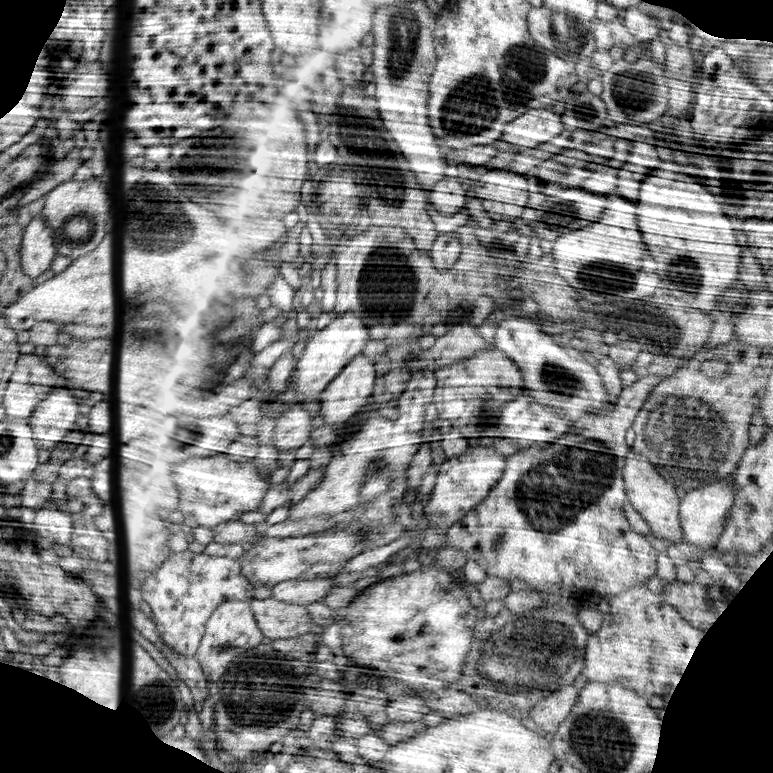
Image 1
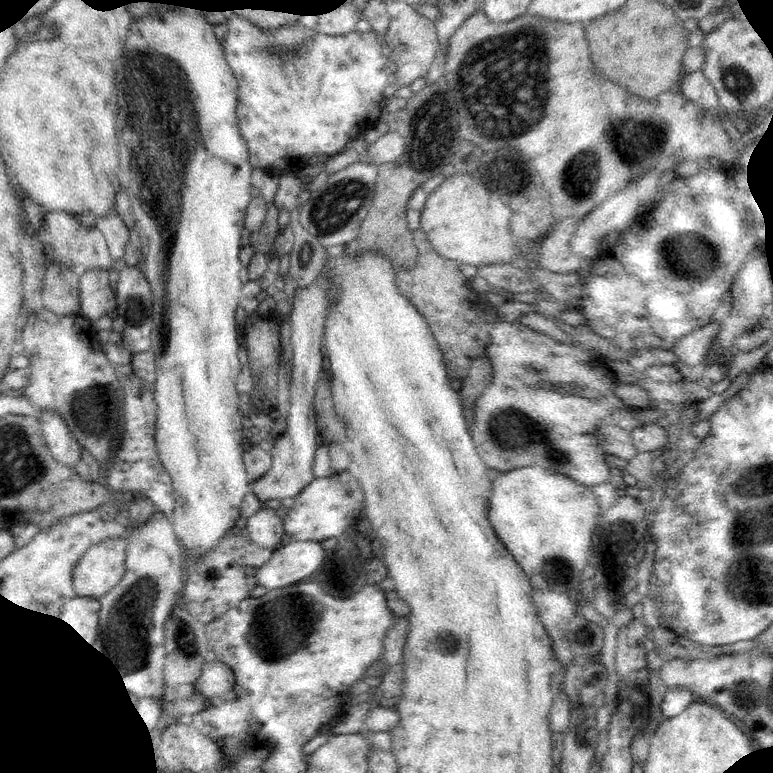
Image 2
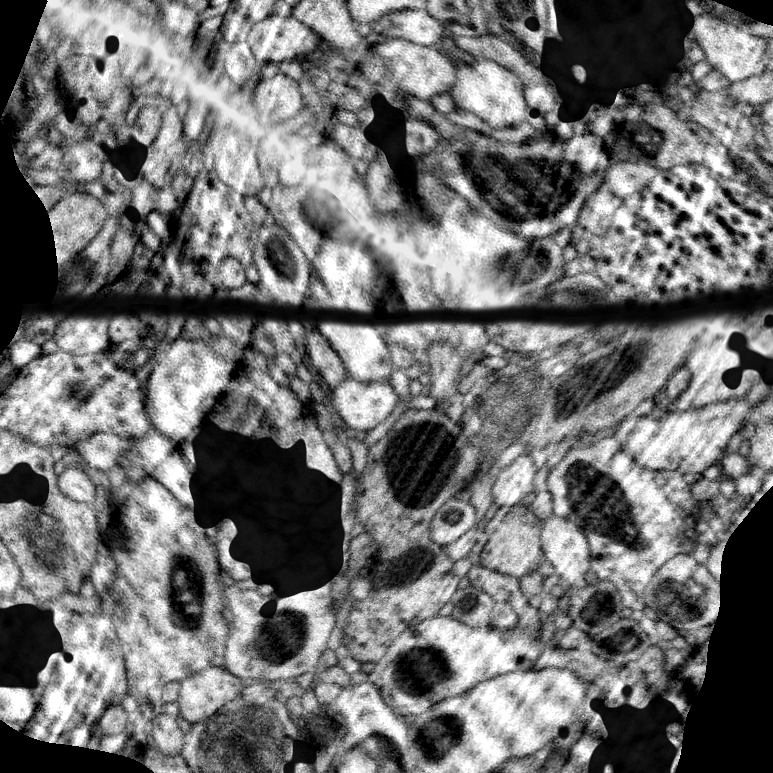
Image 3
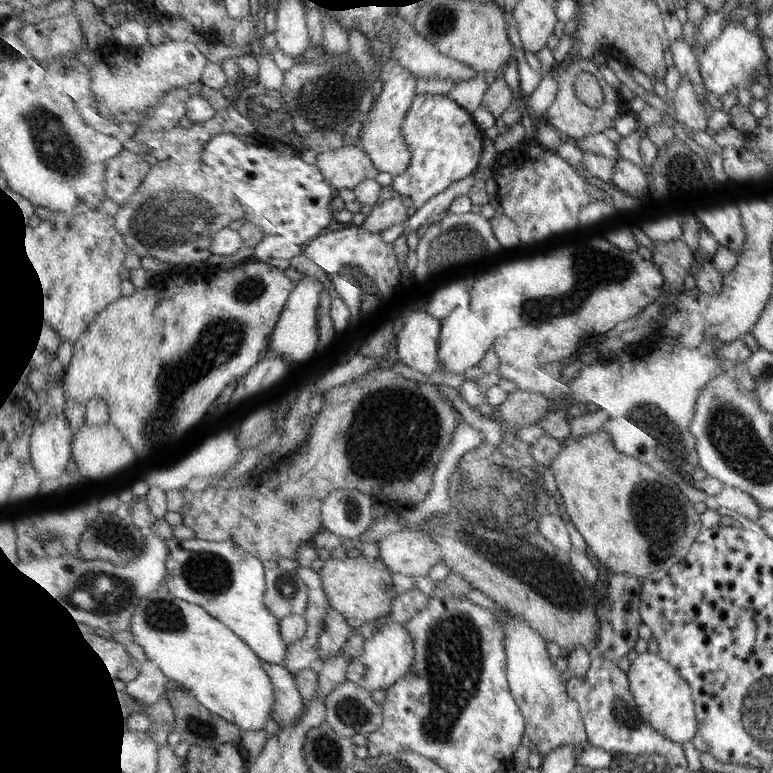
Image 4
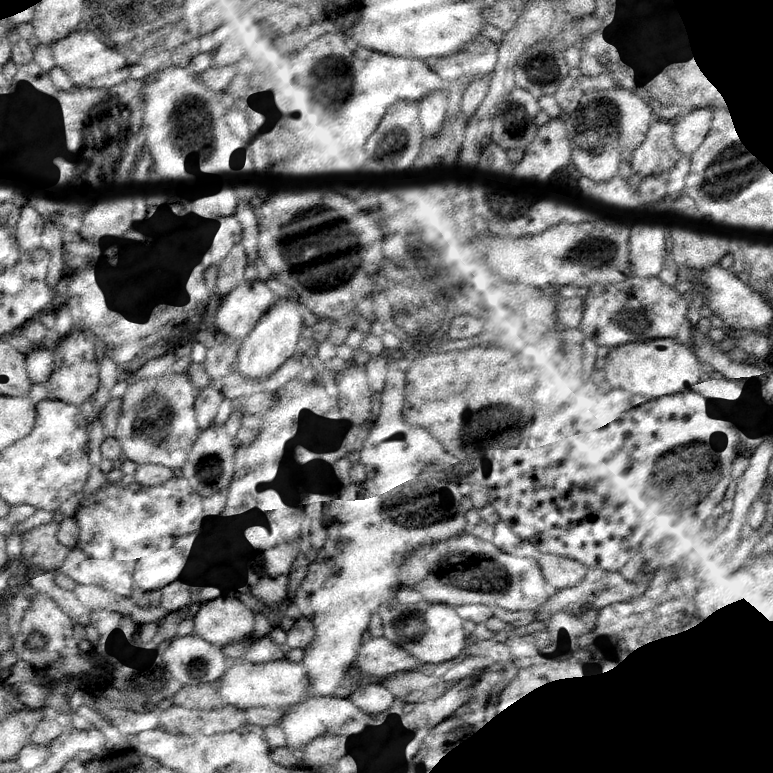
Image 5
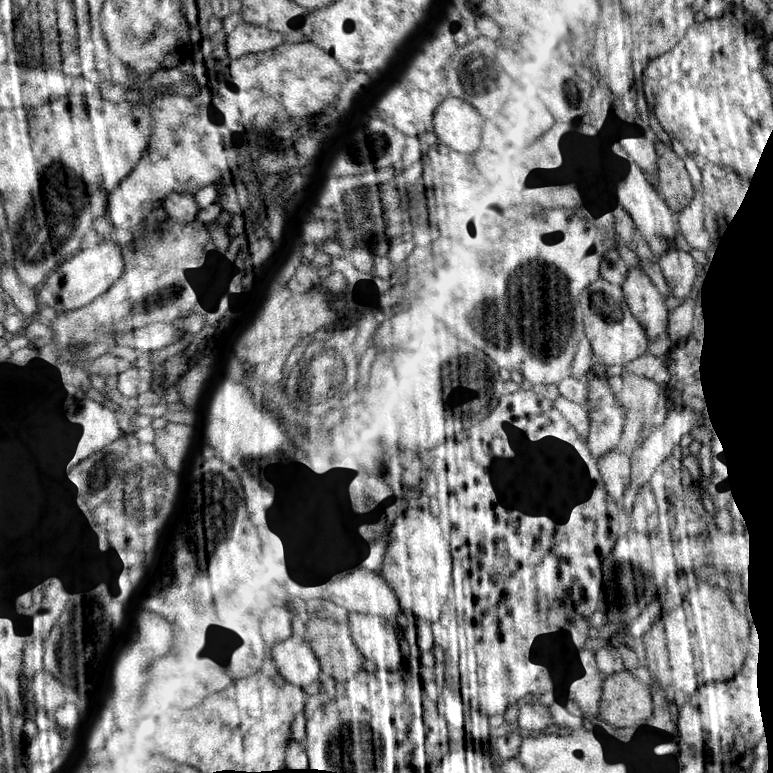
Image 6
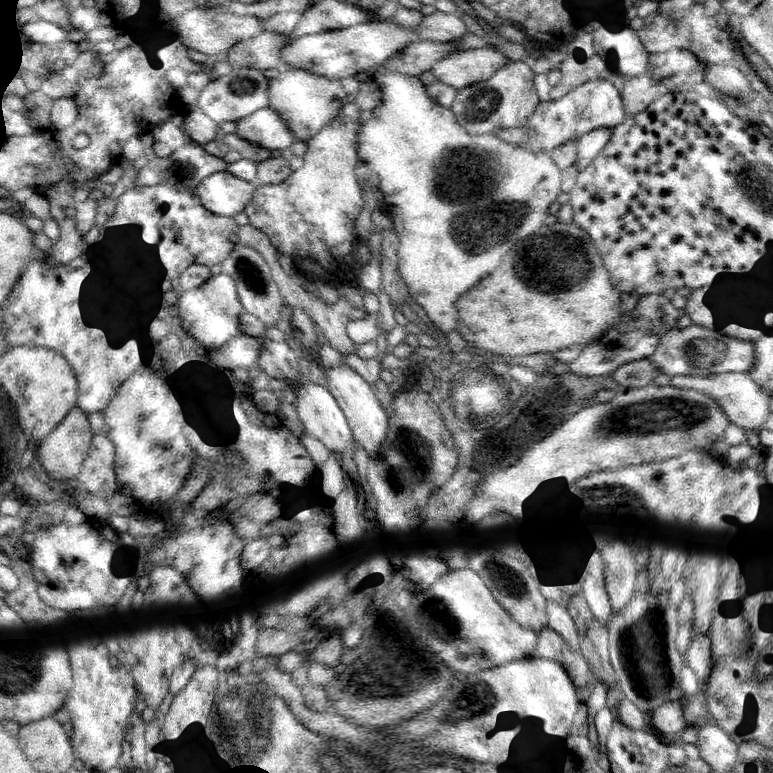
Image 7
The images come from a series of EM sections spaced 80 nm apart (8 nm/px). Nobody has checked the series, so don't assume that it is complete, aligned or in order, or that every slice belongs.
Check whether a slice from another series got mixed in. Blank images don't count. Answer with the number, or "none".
2

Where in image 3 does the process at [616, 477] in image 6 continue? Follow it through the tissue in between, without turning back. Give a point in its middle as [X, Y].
[625, 177]

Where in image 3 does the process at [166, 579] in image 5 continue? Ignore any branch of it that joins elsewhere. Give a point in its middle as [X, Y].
[233, 158]

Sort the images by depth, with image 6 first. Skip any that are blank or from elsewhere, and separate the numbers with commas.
6, 7, 1, 5, 4, 3

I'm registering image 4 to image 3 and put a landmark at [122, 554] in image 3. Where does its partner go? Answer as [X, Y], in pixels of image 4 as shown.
[197, 285]

